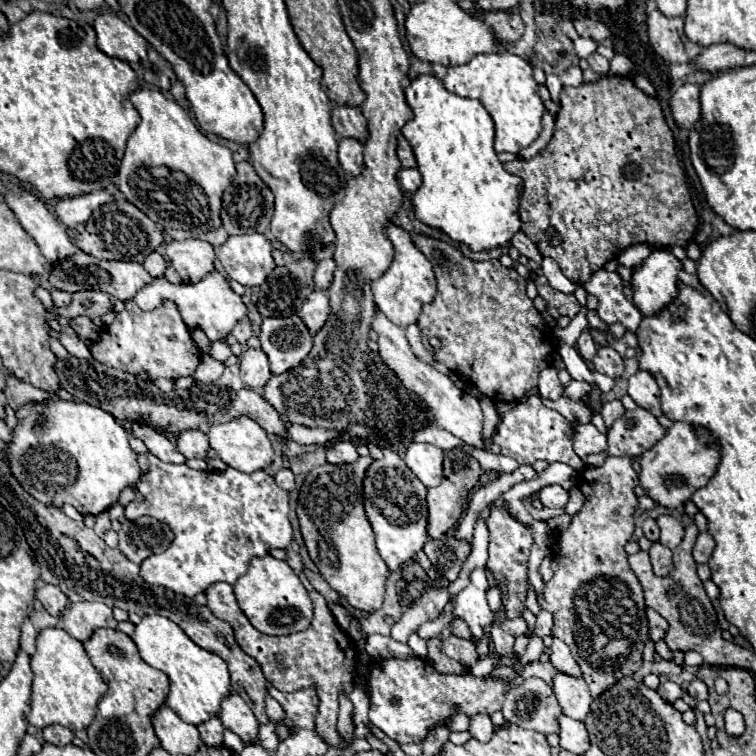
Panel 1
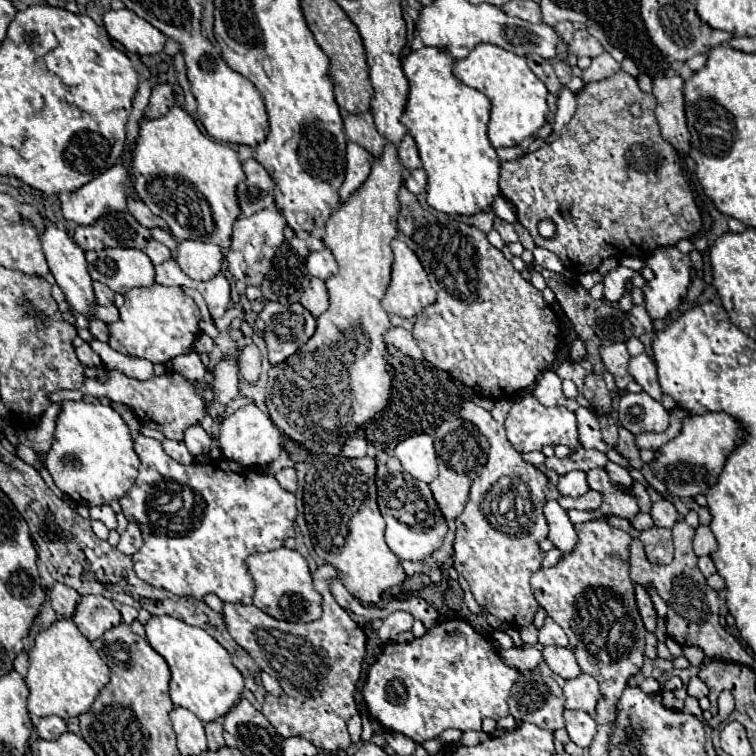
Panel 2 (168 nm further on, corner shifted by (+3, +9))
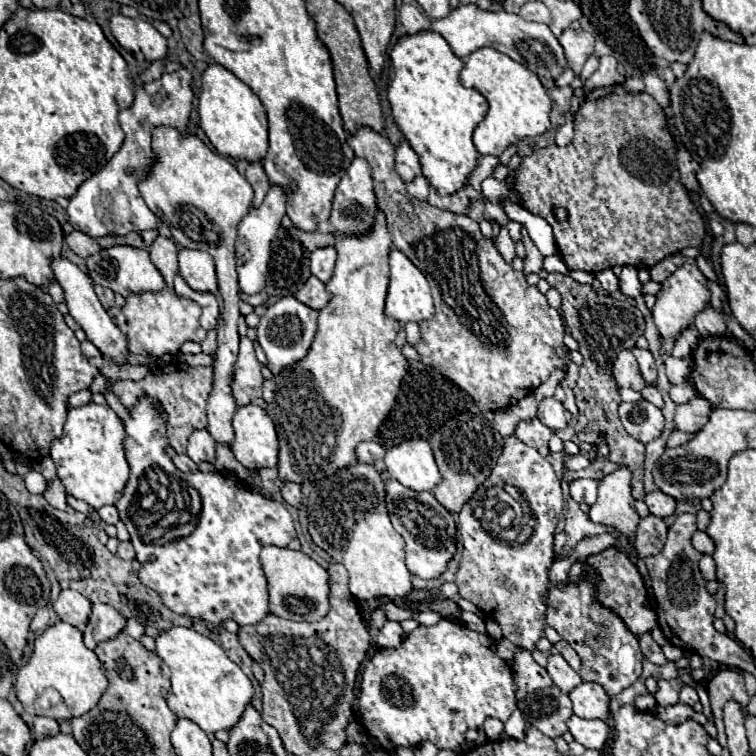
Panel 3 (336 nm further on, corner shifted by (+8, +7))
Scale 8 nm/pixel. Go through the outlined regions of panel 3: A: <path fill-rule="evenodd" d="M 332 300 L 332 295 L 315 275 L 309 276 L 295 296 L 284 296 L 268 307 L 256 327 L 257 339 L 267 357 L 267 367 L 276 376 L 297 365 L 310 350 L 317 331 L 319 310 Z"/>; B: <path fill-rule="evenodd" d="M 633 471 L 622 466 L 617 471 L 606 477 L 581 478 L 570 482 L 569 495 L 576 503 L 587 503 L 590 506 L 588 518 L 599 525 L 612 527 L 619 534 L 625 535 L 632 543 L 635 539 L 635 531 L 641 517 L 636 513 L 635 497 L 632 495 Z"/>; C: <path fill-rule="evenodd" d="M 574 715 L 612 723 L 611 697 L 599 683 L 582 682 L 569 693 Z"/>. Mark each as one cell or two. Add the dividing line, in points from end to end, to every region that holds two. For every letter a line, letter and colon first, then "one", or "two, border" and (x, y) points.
A: two, border (295, 296), (297, 300), (318, 310)
B: two, border (599, 479), (596, 500), (589, 505)
C: one

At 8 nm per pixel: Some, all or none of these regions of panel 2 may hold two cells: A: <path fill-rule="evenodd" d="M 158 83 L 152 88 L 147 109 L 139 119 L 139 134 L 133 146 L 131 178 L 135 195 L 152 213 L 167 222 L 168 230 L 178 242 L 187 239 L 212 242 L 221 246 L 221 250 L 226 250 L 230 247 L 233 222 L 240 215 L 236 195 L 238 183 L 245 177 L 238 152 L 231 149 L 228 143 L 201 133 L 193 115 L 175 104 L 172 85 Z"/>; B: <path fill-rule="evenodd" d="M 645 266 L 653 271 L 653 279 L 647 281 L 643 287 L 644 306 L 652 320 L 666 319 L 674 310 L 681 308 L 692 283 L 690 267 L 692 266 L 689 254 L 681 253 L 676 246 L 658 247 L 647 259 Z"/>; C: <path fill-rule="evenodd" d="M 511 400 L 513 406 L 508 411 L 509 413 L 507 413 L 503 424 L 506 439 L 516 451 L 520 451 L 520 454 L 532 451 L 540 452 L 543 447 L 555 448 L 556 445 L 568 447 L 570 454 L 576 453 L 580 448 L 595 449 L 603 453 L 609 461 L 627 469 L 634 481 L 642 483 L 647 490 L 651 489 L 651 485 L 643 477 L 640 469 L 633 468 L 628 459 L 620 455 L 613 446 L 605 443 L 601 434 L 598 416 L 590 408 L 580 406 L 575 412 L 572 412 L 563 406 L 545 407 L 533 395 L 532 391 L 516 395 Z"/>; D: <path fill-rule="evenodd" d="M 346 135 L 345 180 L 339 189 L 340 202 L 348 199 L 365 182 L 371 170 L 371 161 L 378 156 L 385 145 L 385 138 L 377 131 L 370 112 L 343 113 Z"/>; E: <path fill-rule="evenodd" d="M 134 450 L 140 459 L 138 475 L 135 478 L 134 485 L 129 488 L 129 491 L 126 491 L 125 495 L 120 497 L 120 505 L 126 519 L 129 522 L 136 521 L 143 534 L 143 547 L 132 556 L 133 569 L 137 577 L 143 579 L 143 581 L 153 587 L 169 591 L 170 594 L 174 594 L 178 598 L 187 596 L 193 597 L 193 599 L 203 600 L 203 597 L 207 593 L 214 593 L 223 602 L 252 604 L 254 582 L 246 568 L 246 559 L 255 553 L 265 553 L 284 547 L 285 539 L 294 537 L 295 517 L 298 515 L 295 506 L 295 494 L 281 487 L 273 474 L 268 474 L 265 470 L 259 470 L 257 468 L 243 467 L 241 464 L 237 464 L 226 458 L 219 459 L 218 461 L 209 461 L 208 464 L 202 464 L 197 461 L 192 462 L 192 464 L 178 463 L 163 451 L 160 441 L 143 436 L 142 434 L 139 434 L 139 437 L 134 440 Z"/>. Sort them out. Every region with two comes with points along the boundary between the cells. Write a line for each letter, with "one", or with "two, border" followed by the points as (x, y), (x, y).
A: two, border (174, 104), (158, 116), (144, 114)
B: one
C: two, border (574, 412), (578, 442), (582, 447)
D: two, border (348, 141), (351, 140), (360, 144), (372, 157)
E: one

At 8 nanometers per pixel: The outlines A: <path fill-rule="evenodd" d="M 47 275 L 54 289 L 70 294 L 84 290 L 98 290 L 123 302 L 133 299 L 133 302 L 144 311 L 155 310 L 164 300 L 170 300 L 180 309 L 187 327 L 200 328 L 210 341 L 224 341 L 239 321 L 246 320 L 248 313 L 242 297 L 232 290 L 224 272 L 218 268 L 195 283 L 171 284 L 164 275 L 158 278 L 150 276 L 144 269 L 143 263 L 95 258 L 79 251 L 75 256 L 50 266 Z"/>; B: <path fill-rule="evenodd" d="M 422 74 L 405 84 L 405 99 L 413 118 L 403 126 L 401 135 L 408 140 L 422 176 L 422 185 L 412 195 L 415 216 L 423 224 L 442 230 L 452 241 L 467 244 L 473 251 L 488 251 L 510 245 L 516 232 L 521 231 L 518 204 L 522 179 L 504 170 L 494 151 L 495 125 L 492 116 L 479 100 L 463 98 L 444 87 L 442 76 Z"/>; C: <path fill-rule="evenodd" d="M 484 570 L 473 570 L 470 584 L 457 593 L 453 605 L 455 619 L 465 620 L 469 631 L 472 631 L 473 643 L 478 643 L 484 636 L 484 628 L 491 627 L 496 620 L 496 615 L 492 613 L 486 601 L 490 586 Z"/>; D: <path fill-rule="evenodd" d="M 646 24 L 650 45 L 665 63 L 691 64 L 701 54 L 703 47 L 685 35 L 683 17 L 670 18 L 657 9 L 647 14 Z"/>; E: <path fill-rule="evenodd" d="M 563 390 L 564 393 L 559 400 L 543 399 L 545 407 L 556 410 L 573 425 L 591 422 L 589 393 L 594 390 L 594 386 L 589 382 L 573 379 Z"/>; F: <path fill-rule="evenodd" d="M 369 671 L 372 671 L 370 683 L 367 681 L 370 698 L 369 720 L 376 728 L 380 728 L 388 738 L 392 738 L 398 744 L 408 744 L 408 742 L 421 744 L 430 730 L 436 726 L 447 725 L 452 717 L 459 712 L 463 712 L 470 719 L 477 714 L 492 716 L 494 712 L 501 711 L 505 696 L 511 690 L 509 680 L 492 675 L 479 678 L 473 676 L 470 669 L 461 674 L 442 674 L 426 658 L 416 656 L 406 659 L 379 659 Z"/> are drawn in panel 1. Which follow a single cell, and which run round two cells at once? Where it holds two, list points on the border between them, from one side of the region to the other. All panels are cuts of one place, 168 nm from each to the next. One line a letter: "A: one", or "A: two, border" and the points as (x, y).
A: two, border (153, 278), (133, 296), (133, 299)
B: one
C: one
D: one
E: two, border (563, 395), (581, 401), (589, 409)
F: one

